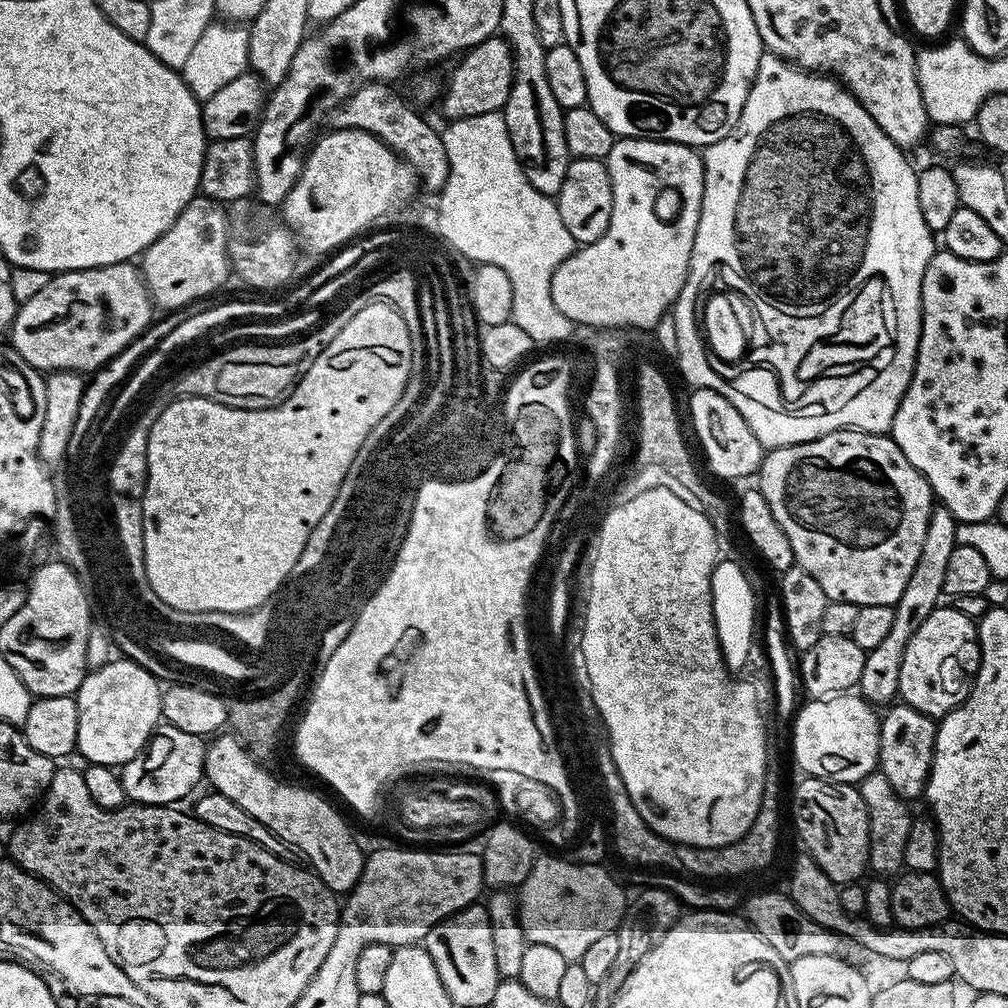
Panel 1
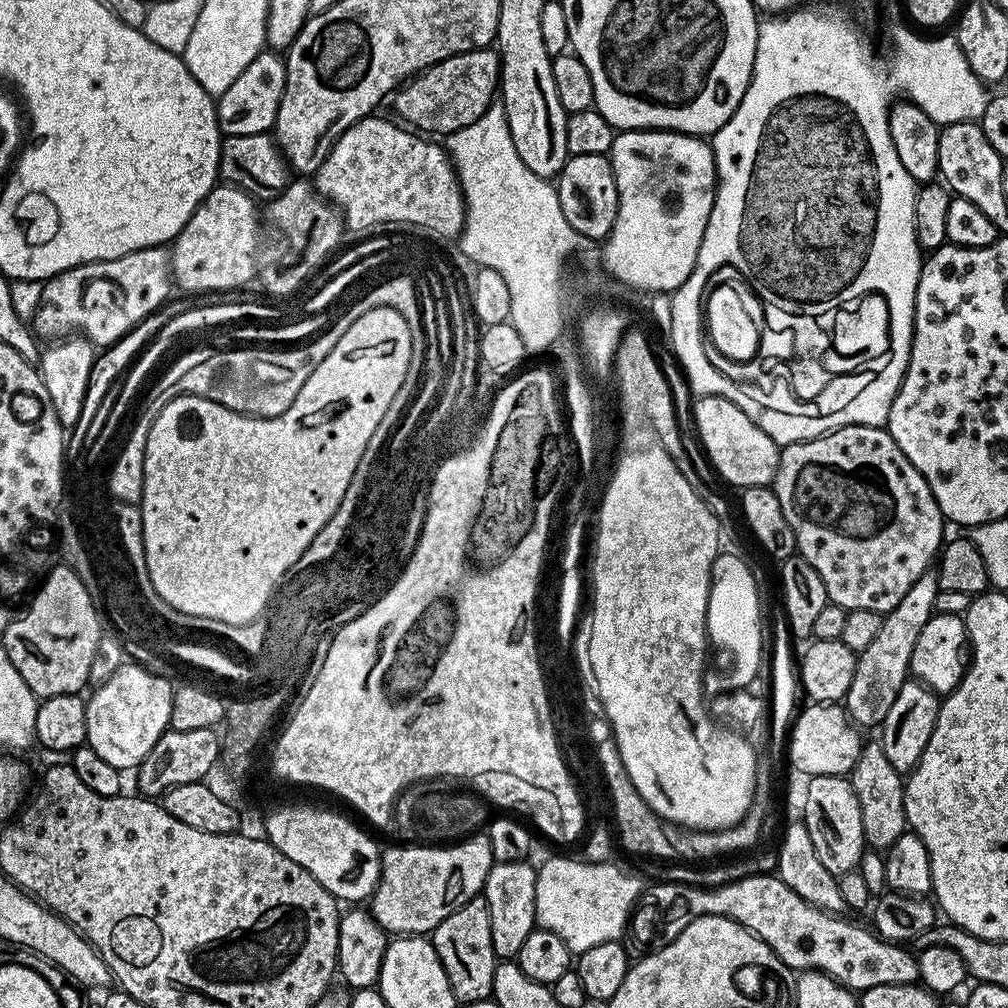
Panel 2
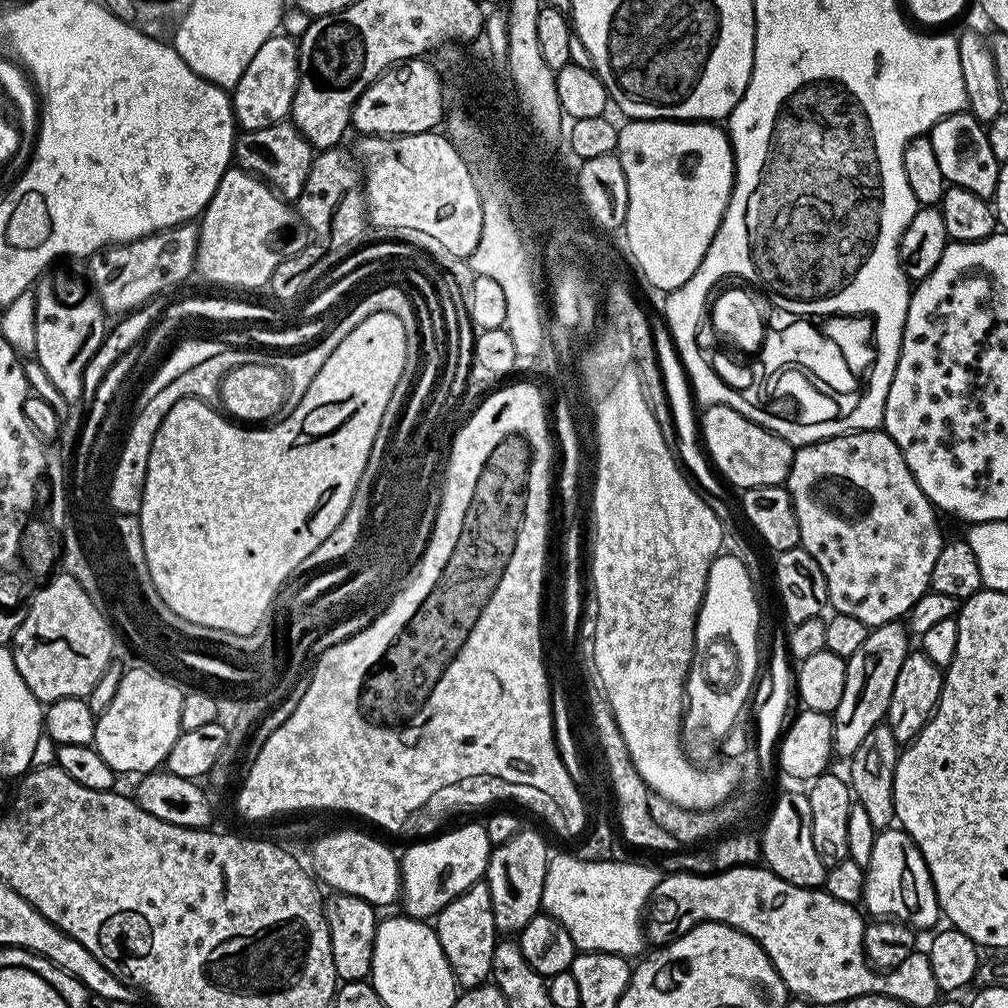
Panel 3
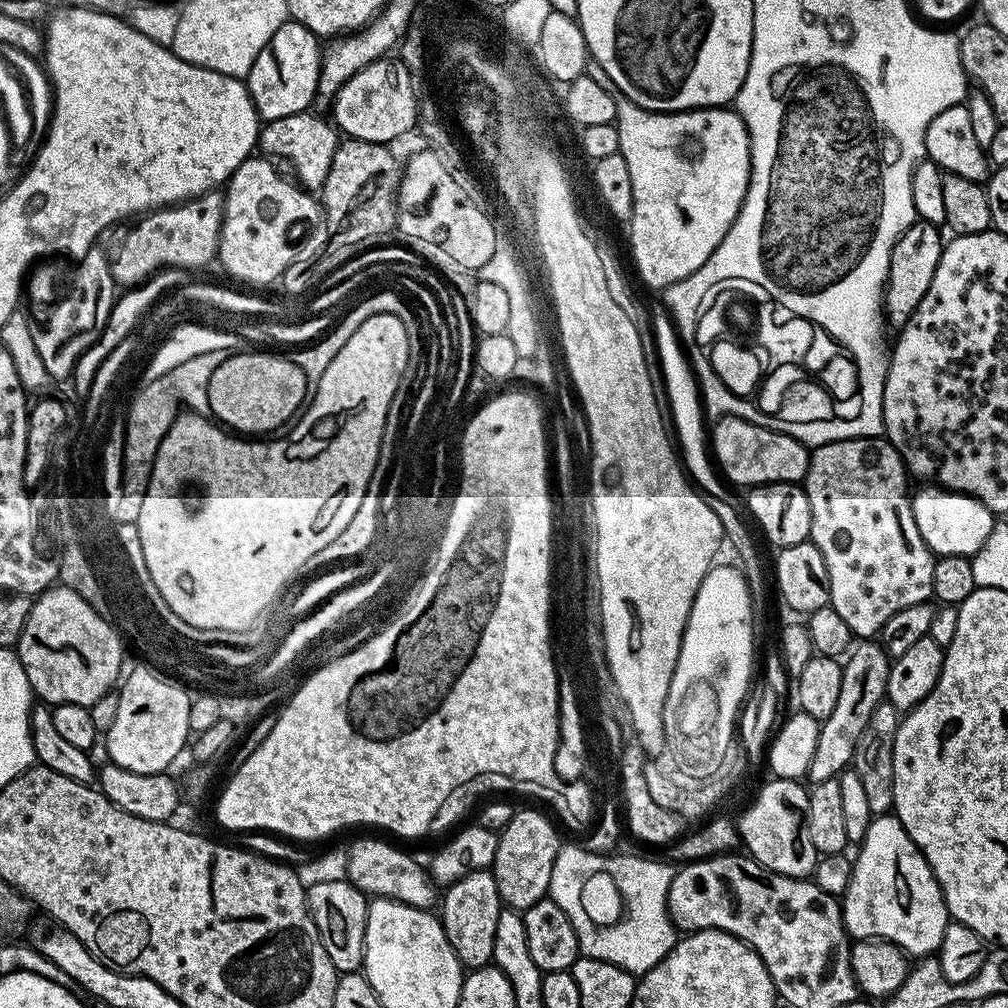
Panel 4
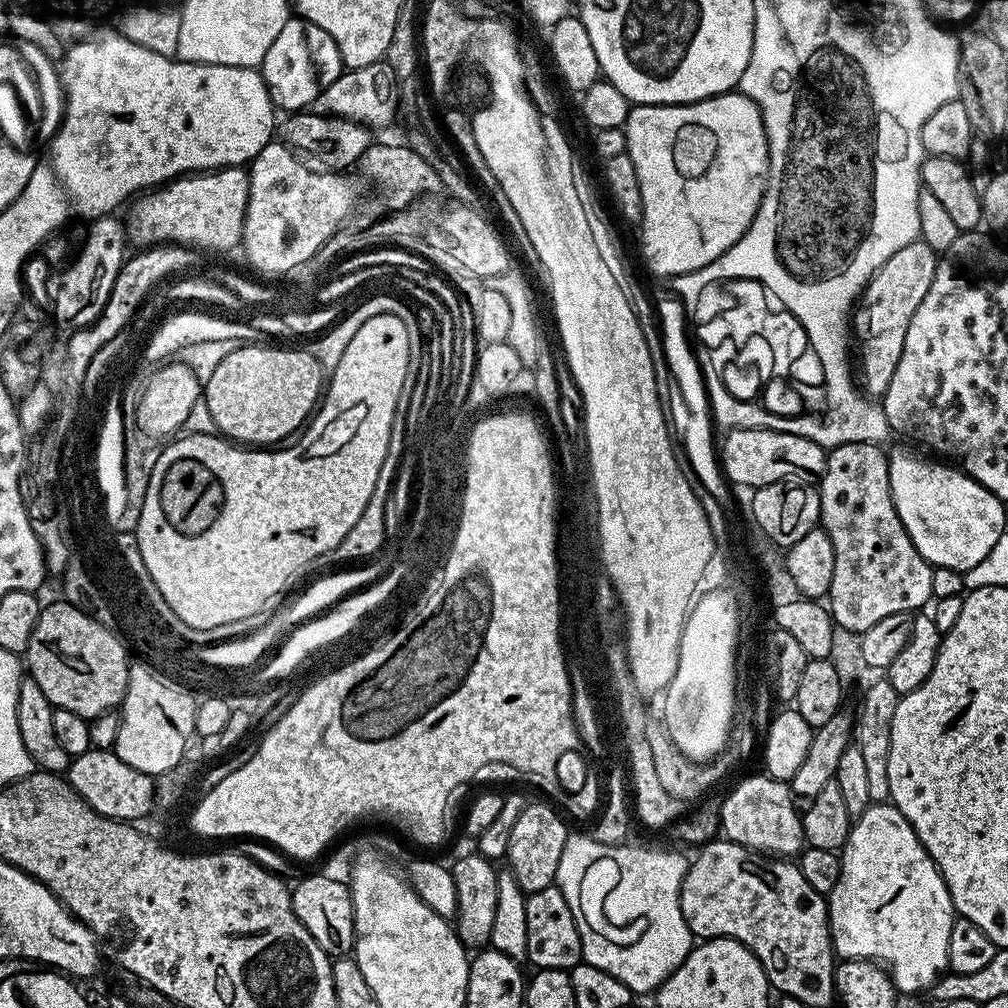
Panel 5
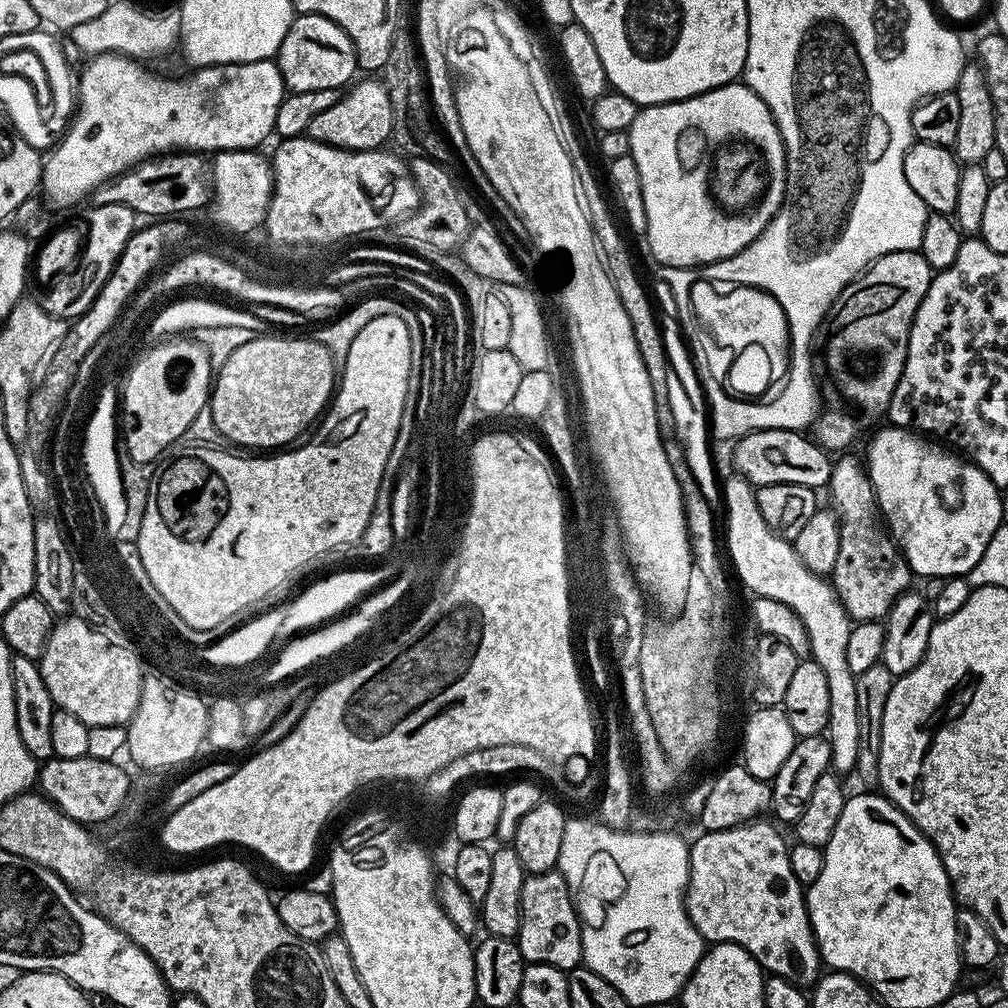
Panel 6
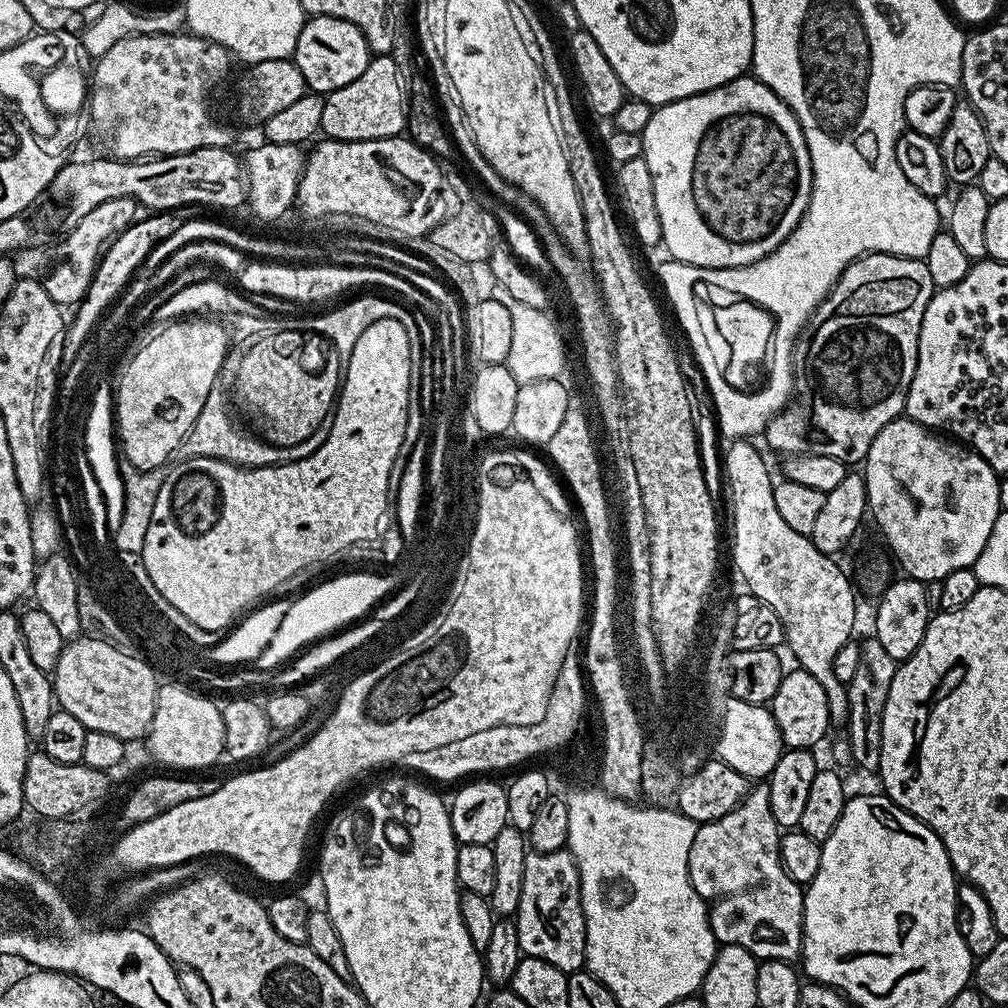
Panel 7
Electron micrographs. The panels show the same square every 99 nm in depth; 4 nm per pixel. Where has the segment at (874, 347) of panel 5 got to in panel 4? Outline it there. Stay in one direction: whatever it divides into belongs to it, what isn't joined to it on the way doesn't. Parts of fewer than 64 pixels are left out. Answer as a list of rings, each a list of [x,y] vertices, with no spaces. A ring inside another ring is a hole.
[[[917,219],[896,239],[892,261],[888,267],[888,283],[884,290],[883,311],[889,325],[904,325],[914,314],[918,302],[922,302],[926,290],[930,290],[934,270],[938,270],[938,262],[944,253],[945,241],[940,240],[940,231],[937,225]]]

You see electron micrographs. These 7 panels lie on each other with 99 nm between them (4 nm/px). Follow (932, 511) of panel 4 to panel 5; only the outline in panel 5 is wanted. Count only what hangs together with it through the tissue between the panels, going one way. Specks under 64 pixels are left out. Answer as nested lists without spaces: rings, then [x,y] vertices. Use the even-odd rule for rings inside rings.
[[[908,452],[888,456],[888,485],[894,510],[902,526],[906,526],[910,542],[914,542],[918,554],[928,564],[963,574],[978,566],[1006,531],[1006,504],[959,467],[936,458],[928,459],[932,460]]]

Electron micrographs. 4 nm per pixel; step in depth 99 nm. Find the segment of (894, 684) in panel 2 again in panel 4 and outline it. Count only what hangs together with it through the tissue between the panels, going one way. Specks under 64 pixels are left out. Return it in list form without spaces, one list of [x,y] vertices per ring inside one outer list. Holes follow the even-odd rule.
[[[876,642],[857,643],[843,661],[842,690],[838,690],[838,702],[834,711],[821,723],[818,746],[814,746],[814,758],[810,758],[807,779],[812,784],[835,780],[851,765],[858,738],[862,738],[862,730],[866,730],[866,722],[870,722],[870,714],[874,714],[879,704],[885,703],[889,663],[888,653]]]

